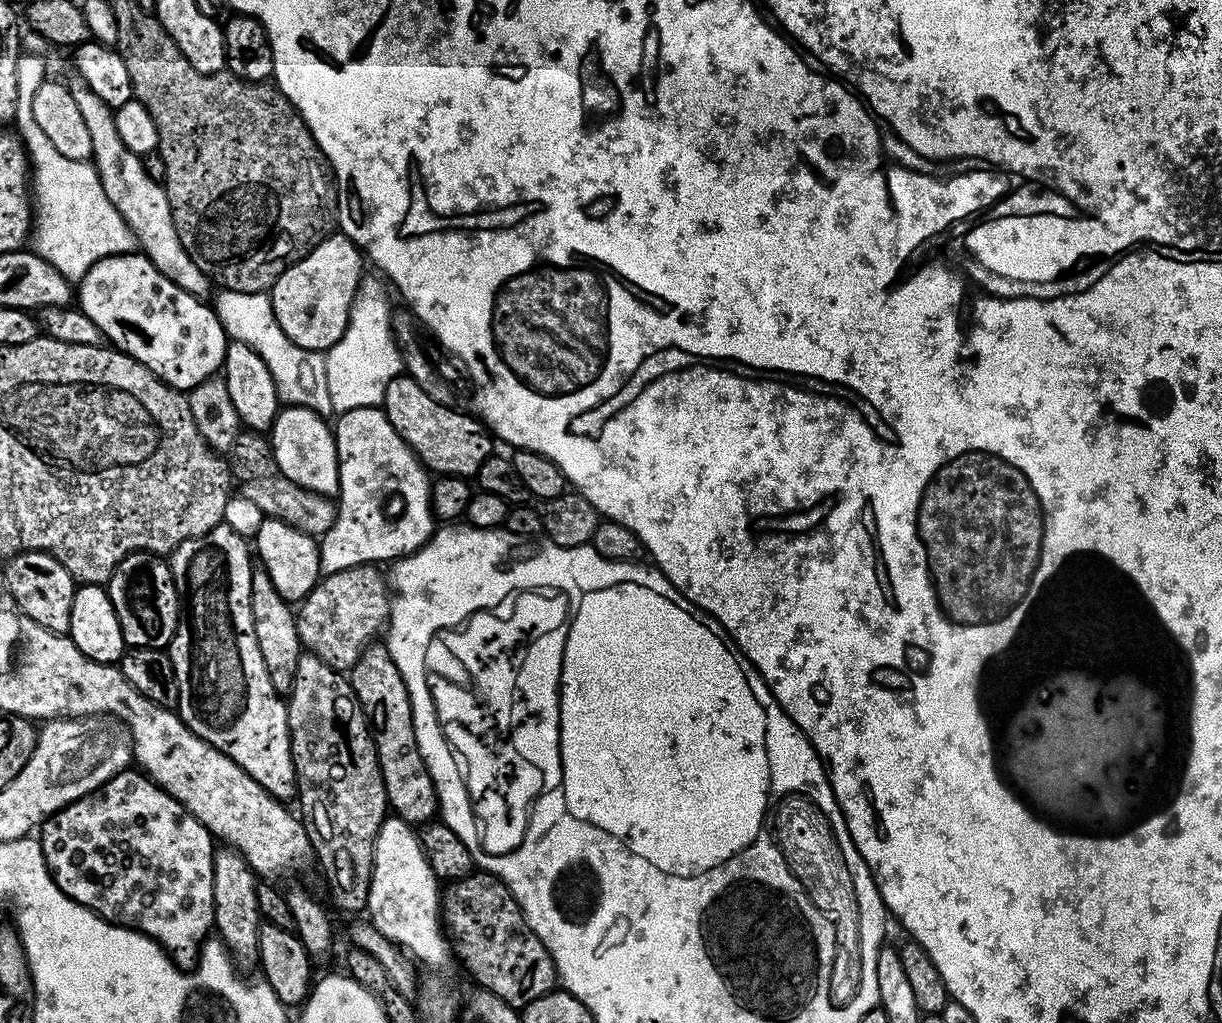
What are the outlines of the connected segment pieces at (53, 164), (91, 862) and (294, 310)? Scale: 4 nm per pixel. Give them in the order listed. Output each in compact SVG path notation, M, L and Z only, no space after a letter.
M32 88L24 92L24 104L18 104L18 110L14 114L15 131L21 140L24 141L24 147L28 153L30 161L30 192L34 197L34 240L36 244L34 251L38 253L58 274L62 274L69 282L79 282L94 266L94 262L105 260L108 256L123 256L131 253L137 247L135 236L128 228L128 224L114 210L114 202L106 198L106 190L102 190L102 182L95 164L91 160L75 160L66 158L66 154L58 154L54 142L42 134L42 126L34 122L34 94Z
M132 771L119 772L98 790L94 790L88 796L78 798L74 803L67 804L62 810L48 817L38 829L40 849L52 880L71 900L86 906L103 920L110 921L111 924L119 924L122 928L134 928L137 932L144 933L167 951L176 967L191 970L196 967L196 962L200 959L201 947L209 939L216 922L214 918L214 866L212 865L214 837L206 830L202 822L198 822L198 818L191 816L169 792L165 792L159 784L148 779L143 771Z
M333 234L315 248L306 258L302 258L294 266L290 266L272 283L270 295L274 318L278 318L278 326L286 330L286 338L290 338L300 348L327 353L342 338L348 325L348 315L360 285L360 277L365 271L365 261L361 249L356 247L352 239L343 234Z

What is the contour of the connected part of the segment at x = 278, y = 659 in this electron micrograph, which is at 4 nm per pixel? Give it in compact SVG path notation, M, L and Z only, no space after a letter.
M262 566L252 570L250 610L254 614L254 638L258 638L258 650L262 650L262 662L266 662L266 674L270 674L272 688L281 694L291 693L294 670L298 670L298 658L302 655L296 612L293 605L274 590L274 582L270 582L270 574Z

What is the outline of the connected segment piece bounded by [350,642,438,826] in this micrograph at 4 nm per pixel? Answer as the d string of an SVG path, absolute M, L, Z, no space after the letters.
M383 643L369 644L350 670L350 683L358 702L372 729L372 741L378 754L378 766L382 770L382 782L386 786L386 798L391 815L413 826L424 826L437 815L438 798L430 770L418 754L418 741L414 739L414 722L410 710L410 694L402 674L398 674L397 660L390 658Z

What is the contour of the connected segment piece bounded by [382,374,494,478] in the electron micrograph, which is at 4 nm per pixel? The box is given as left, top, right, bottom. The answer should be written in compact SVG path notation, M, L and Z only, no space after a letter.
M407 374L396 376L386 386L382 407L390 426L394 426L396 433L408 443L412 453L429 473L472 478L482 462L493 455L493 437L475 415L467 416L466 413L459 412L456 406L448 407L441 402L434 402L418 386L418 382Z

